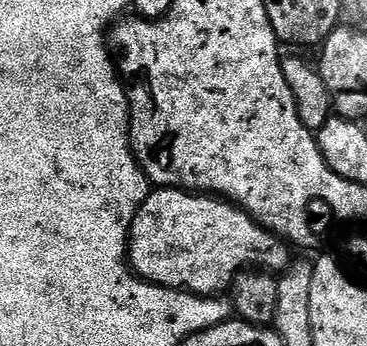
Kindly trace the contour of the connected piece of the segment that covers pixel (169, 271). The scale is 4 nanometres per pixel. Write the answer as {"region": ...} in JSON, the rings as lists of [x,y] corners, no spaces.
{"region":[[[158,188],[144,200],[138,209],[134,223],[130,225],[128,261],[130,269],[156,286],[166,286],[169,290],[189,290],[199,296],[218,296],[229,291],[234,275],[243,268],[261,268],[266,272],[282,272],[291,261],[287,243],[265,230],[262,225],[233,202],[218,196],[207,196],[201,192],[191,192],[181,188]]]}

